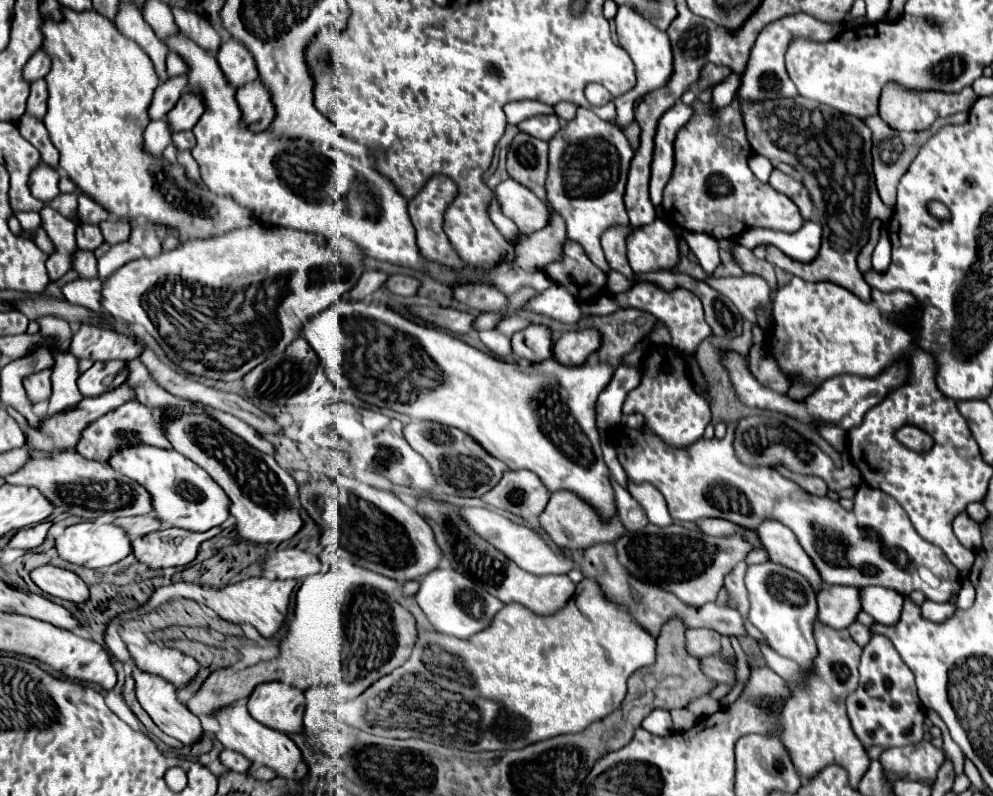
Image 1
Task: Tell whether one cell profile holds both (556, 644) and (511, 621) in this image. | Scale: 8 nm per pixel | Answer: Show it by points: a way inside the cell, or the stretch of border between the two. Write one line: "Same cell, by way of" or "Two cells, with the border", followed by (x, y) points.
Same cell, by way of (538, 623)

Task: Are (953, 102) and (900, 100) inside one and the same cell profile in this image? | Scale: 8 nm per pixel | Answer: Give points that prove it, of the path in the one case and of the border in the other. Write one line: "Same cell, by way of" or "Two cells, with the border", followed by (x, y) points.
Same cell, by way of (923, 96)

